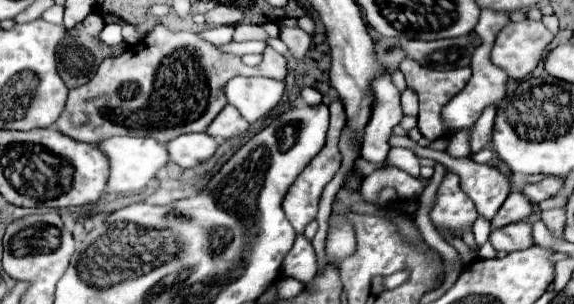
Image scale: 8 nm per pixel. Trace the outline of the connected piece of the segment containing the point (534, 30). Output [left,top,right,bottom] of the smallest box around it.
[491,21,553,85]

